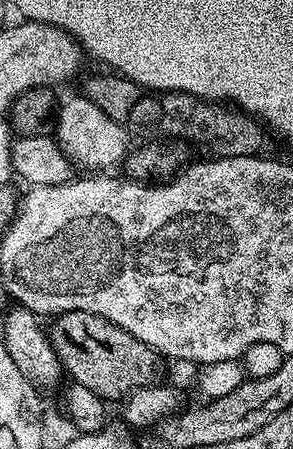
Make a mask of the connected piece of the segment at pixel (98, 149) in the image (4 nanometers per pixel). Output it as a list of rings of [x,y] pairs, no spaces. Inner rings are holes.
[[[76,95],[65,105],[63,102],[59,106],[54,140],[73,166],[80,168],[81,165],[82,168],[88,169],[84,171],[115,170],[112,168],[129,156],[128,137],[130,138],[129,130],[123,125],[114,123],[114,119],[106,115],[106,111],[94,107],[94,103],[90,103],[90,99],[86,99],[83,95]]]

